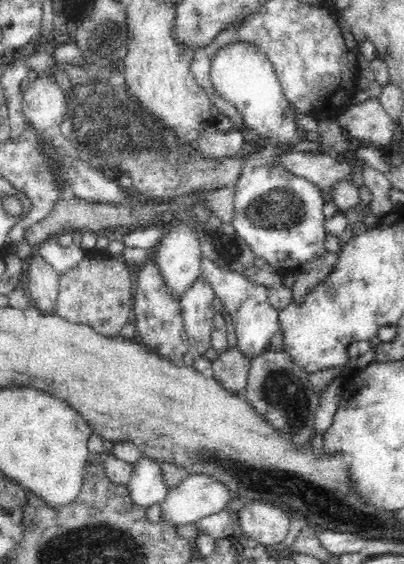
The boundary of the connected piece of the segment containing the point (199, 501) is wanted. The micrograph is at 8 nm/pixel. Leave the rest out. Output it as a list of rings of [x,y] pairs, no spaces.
[[[205,474],[187,475],[159,502],[161,520],[173,526],[185,526],[204,516],[221,512],[234,497],[224,485]]]

